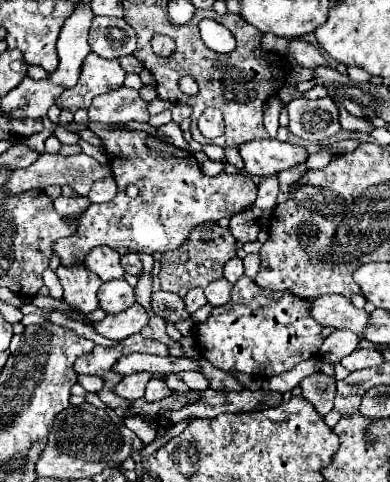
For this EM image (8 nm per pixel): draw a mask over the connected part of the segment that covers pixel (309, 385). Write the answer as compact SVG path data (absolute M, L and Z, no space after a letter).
M312 373L300 381L300 387L302 387L302 397L308 399L322 417L332 411L336 397L334 377L324 373Z

